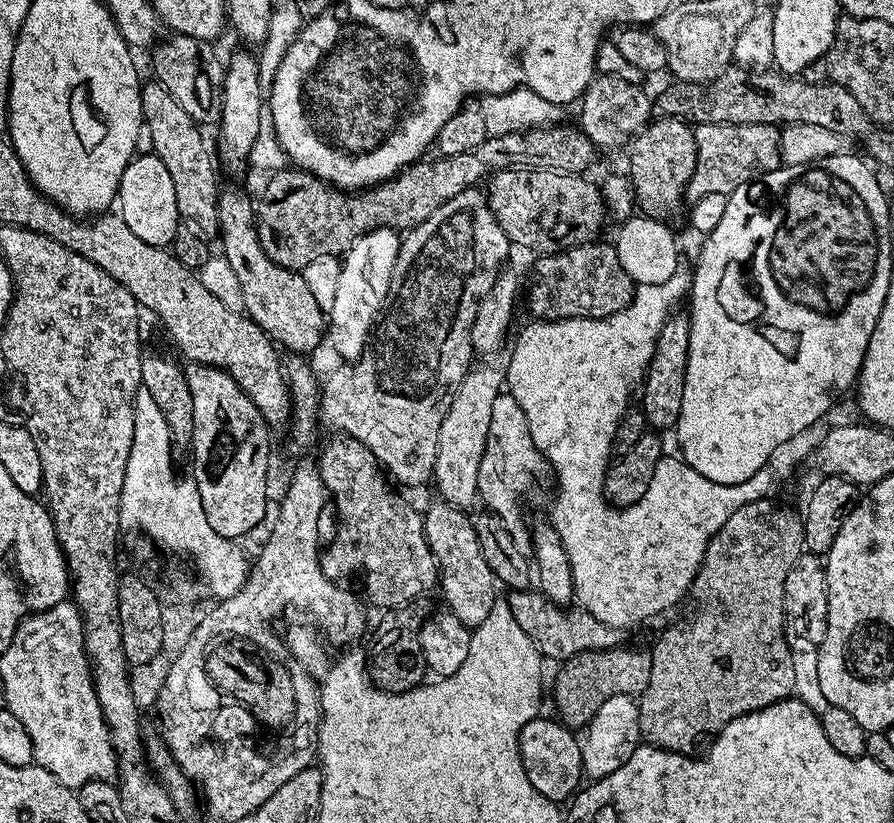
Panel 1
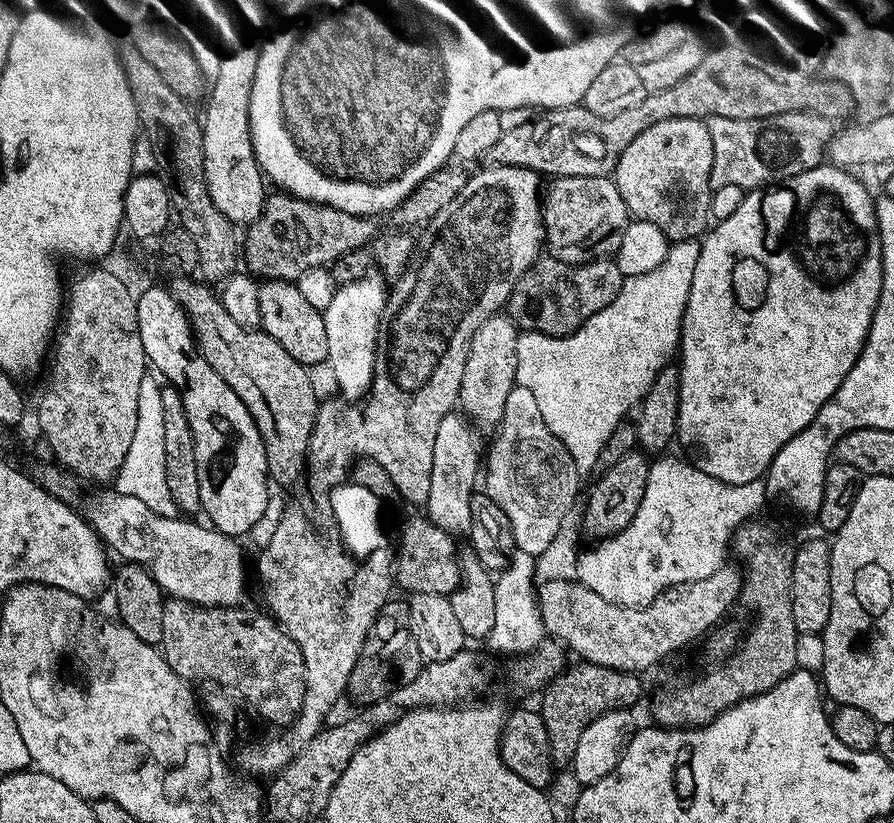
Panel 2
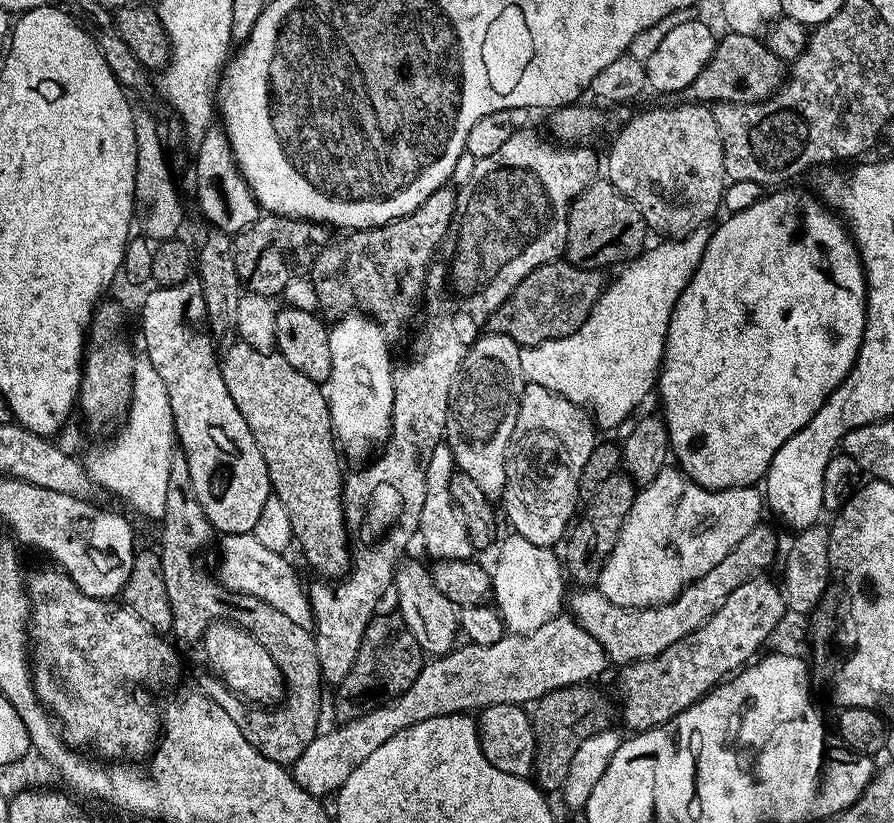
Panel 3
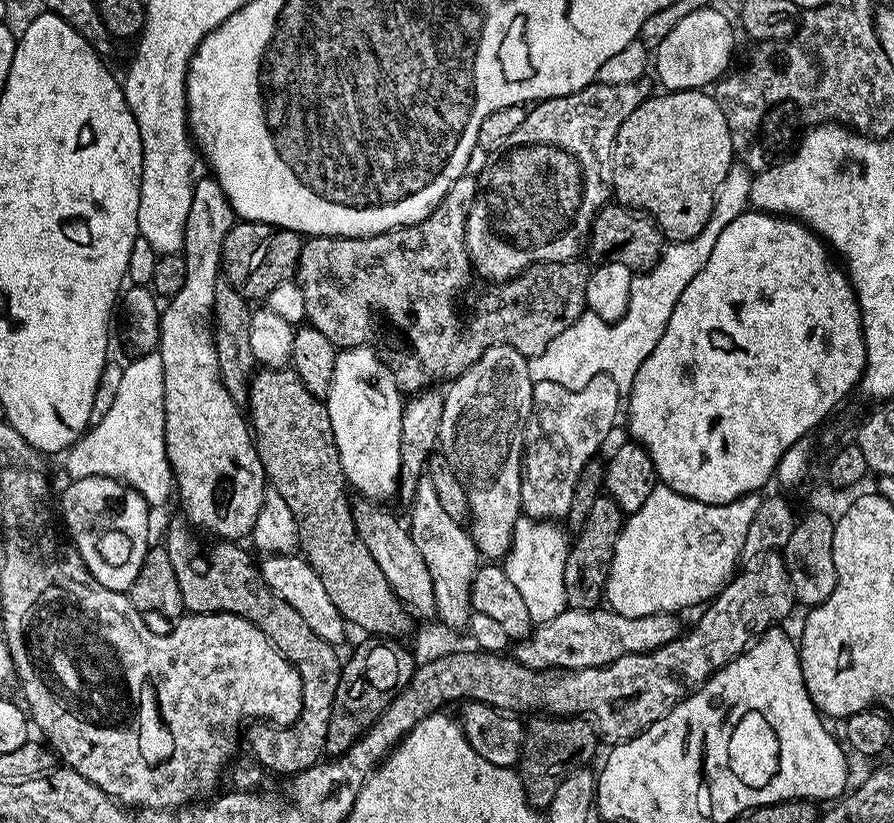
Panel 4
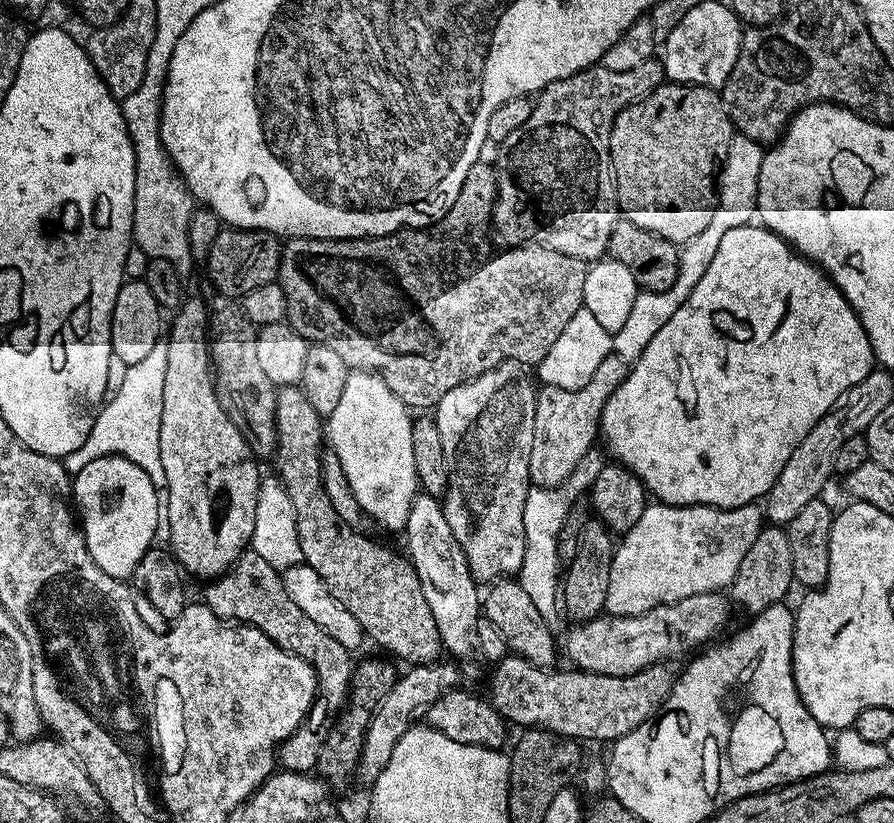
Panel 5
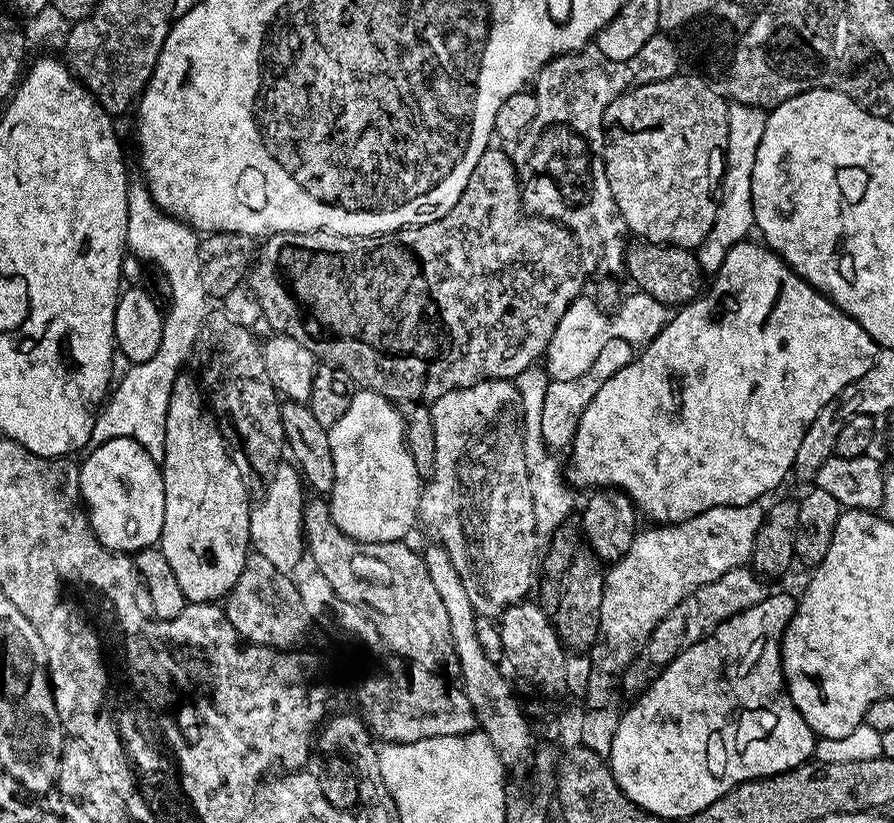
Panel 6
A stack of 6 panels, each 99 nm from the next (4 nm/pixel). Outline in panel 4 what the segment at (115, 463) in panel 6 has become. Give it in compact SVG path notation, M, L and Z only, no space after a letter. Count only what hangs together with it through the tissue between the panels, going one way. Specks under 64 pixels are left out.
M87 476L81 480L72 480L69 485L60 496L60 512L72 535L72 547L92 577L102 582L102 586L115 592L127 593L134 578L138 578L138 570L142 570L142 558L146 558L150 547L150 505L133 488L114 478Z

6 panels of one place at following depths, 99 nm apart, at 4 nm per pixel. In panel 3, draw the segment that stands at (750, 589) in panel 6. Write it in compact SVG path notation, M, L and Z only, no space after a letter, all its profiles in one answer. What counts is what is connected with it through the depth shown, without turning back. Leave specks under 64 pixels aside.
M568 614L556 616L550 622L546 622L546 626L538 626L538 630L533 632L505 634L491 646L461 643L453 647L452 651L445 652L443 656L429 659L418 674L418 678L410 682L410 690L400 692L392 700L385 700L383 704L379 704L377 708L358 718L343 721L336 726L340 728L332 728L329 732L321 731L312 739L310 746L306 746L302 758L298 758L295 764L291 765L292 777L296 779L298 786L309 792L311 796L331 797L340 791L352 771L362 762L366 762L366 758L370 758L370 754L374 754L378 746L382 746L382 742L390 742L394 734L410 726L418 726L418 722L426 722L435 716L464 714L472 710L468 708L479 710L488 708L491 704L528 706L559 688L595 681L597 679L595 676L603 674L604 664L606 665L606 657L600 643Z

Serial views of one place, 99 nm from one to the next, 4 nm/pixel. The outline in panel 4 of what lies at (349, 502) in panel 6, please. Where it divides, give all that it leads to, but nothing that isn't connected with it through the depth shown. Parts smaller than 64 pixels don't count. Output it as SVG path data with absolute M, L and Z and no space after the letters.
M345 348L337 351L334 378L326 397L330 426L334 426L334 442L344 471L344 479L357 488L361 497L373 502L388 500L398 492L400 483L400 443L402 442L402 414L406 403L396 379L390 374L376 353L370 348Z

